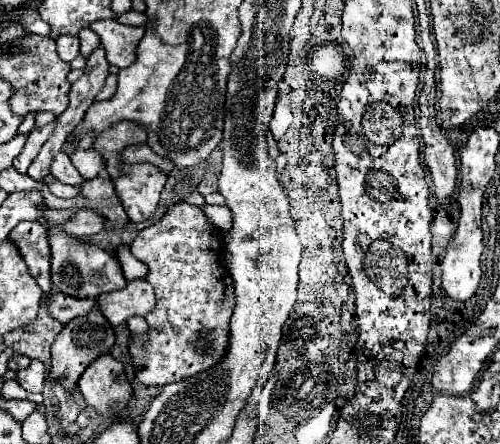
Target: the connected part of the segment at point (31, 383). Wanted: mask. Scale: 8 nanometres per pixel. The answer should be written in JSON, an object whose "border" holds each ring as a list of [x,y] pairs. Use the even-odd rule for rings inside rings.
{"border":[[[31,360],[31,366],[17,372],[19,384],[29,392],[41,392],[45,380],[45,364],[41,360]]]}

